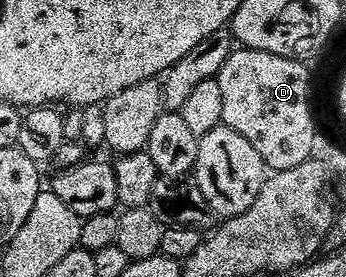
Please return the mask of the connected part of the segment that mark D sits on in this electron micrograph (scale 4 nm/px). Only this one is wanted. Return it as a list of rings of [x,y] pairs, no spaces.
[[[239,47],[228,58],[228,62],[224,62],[216,78],[220,82],[224,102],[223,125],[240,134],[240,138],[252,142],[252,150],[260,154],[260,158],[271,173],[292,170],[308,162],[315,155],[316,135],[311,131],[309,109],[306,109],[306,95],[312,85],[312,72],[306,67],[307,65],[301,60],[289,60],[280,58],[276,54]]]

